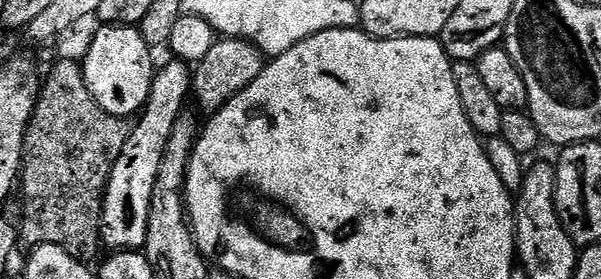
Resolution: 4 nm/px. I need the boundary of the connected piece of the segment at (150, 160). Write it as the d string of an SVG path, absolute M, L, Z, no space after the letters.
M179 58L155 69L148 101L138 119L131 125L126 142L114 162L108 184L104 187L104 205L100 211L100 239L108 250L143 249L146 242L147 223L150 219L151 198L155 179L162 163L163 151L176 117L185 107L184 98L190 94L192 72Z

